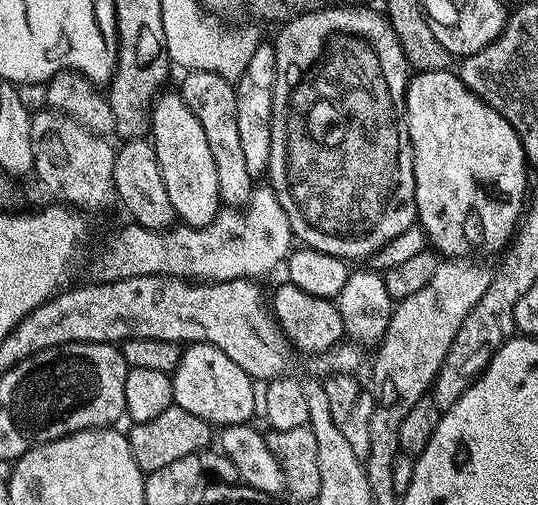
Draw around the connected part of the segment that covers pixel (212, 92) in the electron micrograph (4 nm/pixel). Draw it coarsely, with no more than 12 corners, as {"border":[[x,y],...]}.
{"border":[[186,71],[179,91],[215,158],[222,205],[244,209],[255,178],[234,81]]}

